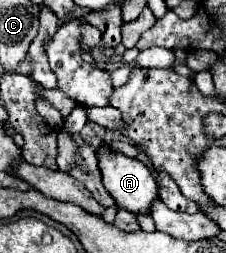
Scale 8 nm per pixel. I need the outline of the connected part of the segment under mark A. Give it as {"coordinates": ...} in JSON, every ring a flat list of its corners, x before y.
{"coordinates":[[103,143,97,149,97,163,103,175,103,185,109,191,109,195,117,201,117,207,127,209,131,213,149,213,151,203,157,199,157,183,151,175,151,171,137,159,131,159,115,149,111,149,107,143]]}

